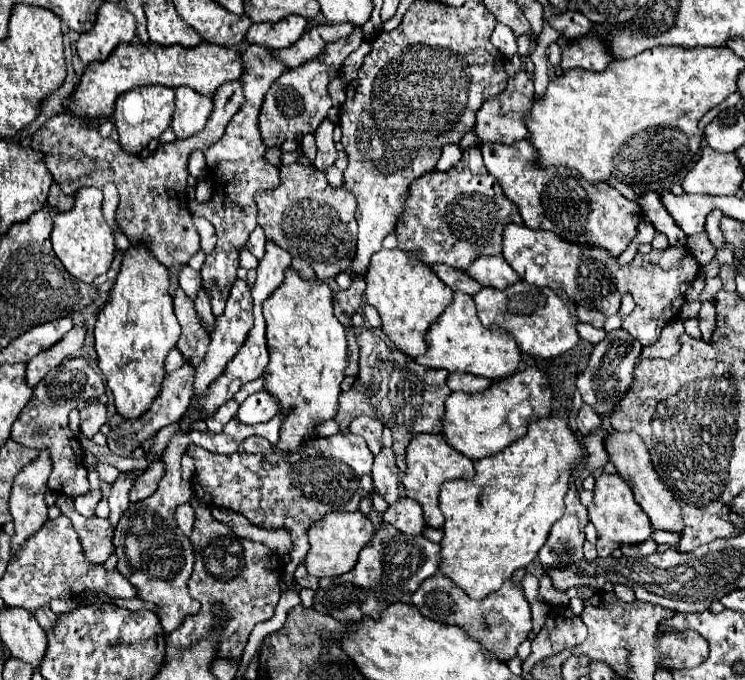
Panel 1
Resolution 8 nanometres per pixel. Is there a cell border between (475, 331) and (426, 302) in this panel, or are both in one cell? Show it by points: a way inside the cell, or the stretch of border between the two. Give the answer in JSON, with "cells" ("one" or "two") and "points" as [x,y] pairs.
{"cells":"two","points":[[414,359],[426,353],[428,348],[427,332],[452,302],[453,292]]}

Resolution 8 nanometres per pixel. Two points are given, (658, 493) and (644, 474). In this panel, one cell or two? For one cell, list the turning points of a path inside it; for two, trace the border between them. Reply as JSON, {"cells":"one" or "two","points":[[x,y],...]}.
{"cells":"one","points":[[651,483]]}

